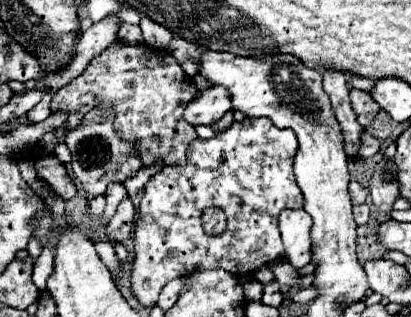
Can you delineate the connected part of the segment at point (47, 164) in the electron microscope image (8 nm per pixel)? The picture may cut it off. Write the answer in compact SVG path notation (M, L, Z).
M43 156L35 160L35 170L37 170L37 176L49 182L53 190L64 200L70 200L75 196L75 184L71 182L67 168L61 166L55 156Z

